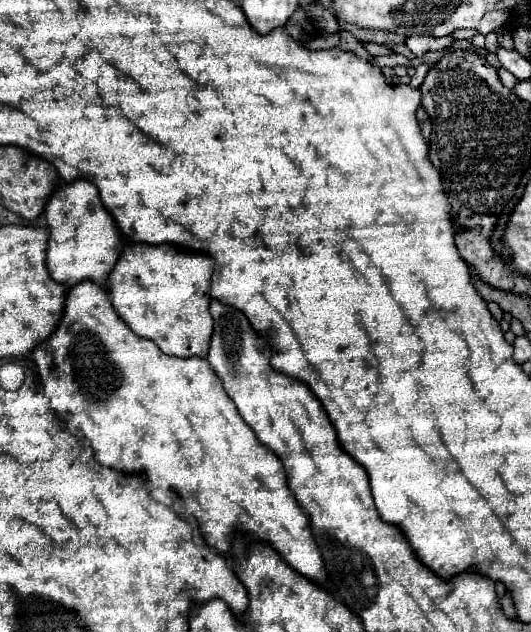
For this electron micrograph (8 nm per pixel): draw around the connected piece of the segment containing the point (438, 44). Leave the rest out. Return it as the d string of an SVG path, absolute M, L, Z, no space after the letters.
M416 35L416 37L408 37L405 40L405 46L410 49L410 53L414 57L422 57L430 51L446 51L454 47L454 39L452 37L432 37L432 35Z

